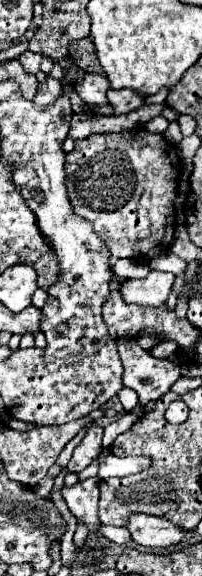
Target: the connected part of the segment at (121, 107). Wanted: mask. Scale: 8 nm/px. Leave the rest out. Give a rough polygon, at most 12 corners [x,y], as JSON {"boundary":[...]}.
{"boundary":[[129,88],[109,90],[107,102],[115,116],[143,106],[143,98]]}

